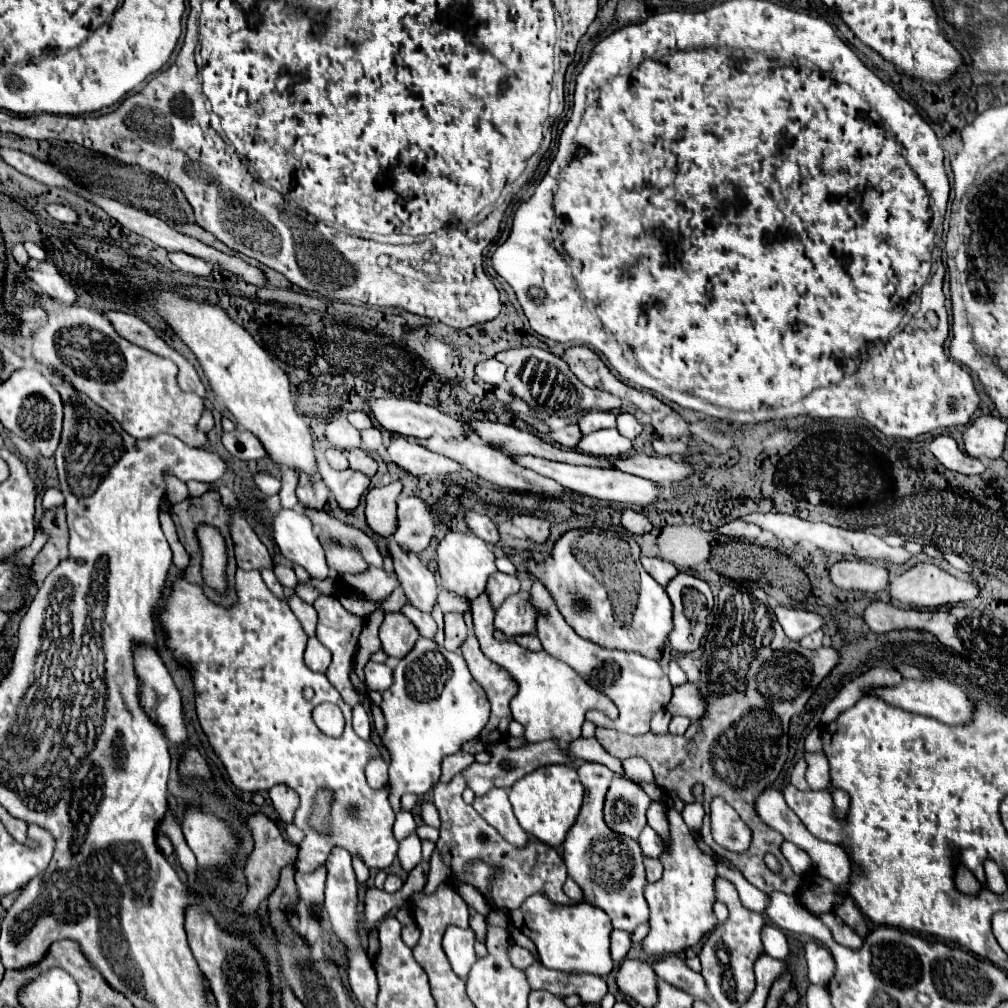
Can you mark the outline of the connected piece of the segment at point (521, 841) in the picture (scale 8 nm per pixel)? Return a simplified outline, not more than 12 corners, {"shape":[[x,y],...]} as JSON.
{"shape":[[506,790],[474,798],[474,808],[512,846],[530,836],[520,828]]}

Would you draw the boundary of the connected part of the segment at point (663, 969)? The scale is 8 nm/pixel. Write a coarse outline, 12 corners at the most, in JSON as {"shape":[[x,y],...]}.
{"shape":[[678,956],[652,964],[658,978],[712,1002],[704,978]]}

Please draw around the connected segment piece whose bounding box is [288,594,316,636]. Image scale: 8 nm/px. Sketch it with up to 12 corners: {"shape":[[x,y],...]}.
{"shape":[[296,594],[288,596],[288,606],[300,620],[304,632],[314,636],[316,610]]}

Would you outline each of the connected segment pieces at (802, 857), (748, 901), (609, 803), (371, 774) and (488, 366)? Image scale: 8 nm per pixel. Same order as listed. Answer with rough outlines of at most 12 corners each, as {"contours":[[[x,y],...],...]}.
{"contours":[[[792,842],[782,844],[782,854],[796,874],[810,872],[810,856]],[[717,864],[718,876],[737,887],[746,908],[764,913],[767,894],[751,885],[740,872]],[[614,776],[604,822],[636,840],[650,798],[636,782]],[[382,758],[366,764],[366,780],[374,790],[388,782],[388,764]],[[496,358],[476,366],[478,378],[488,384],[504,382],[504,364]]]}

